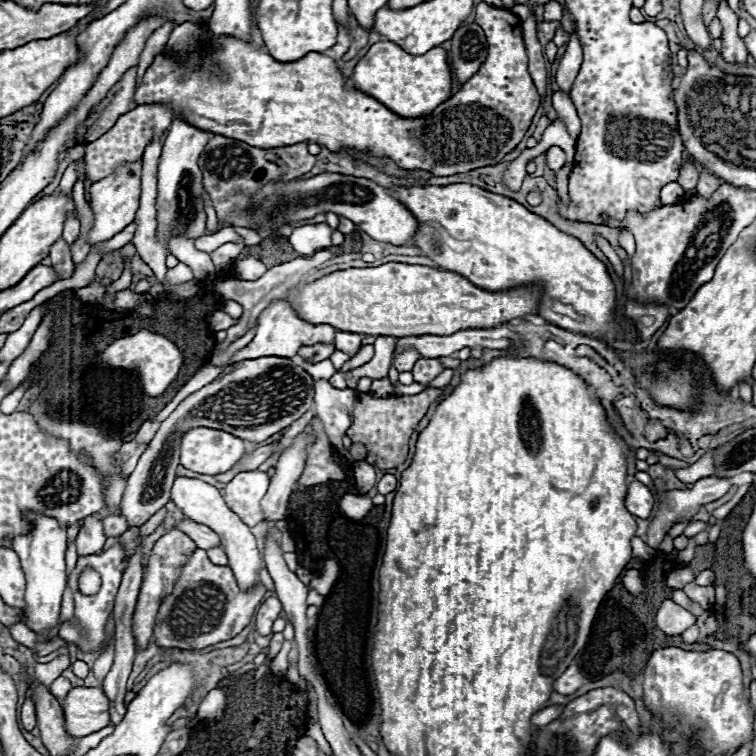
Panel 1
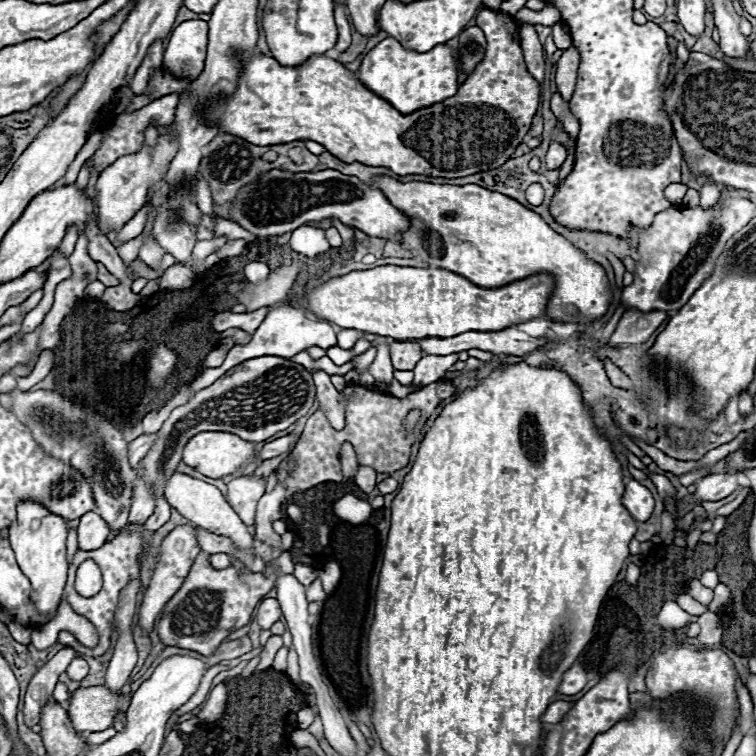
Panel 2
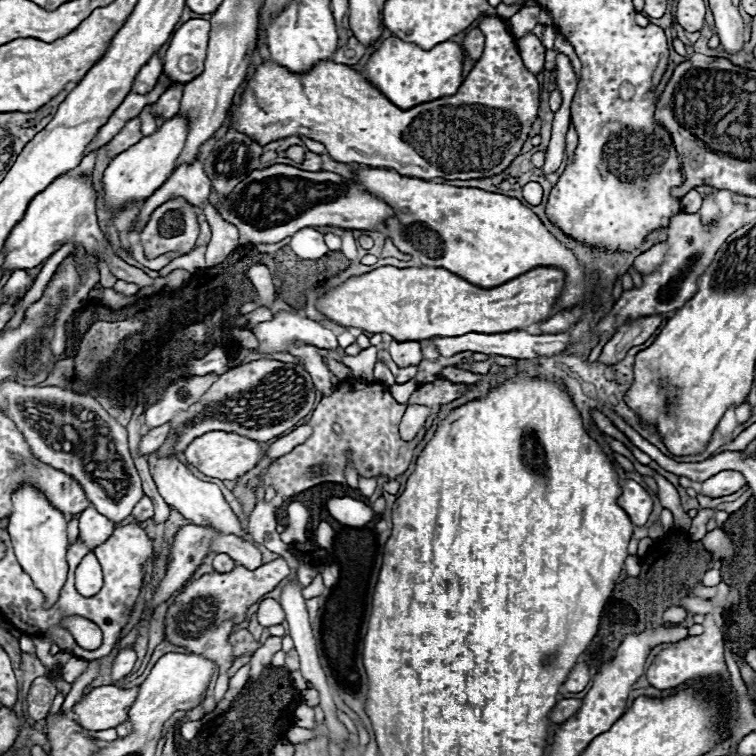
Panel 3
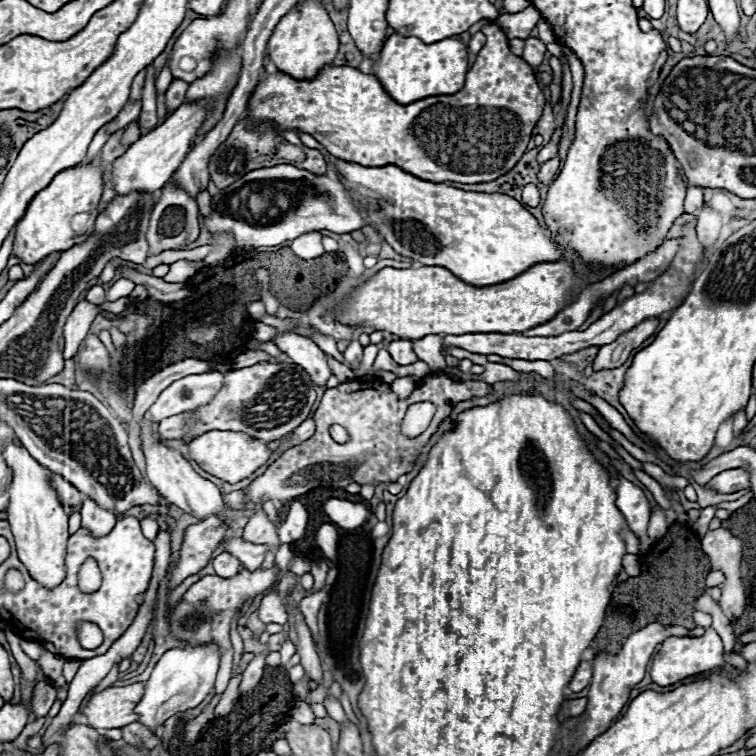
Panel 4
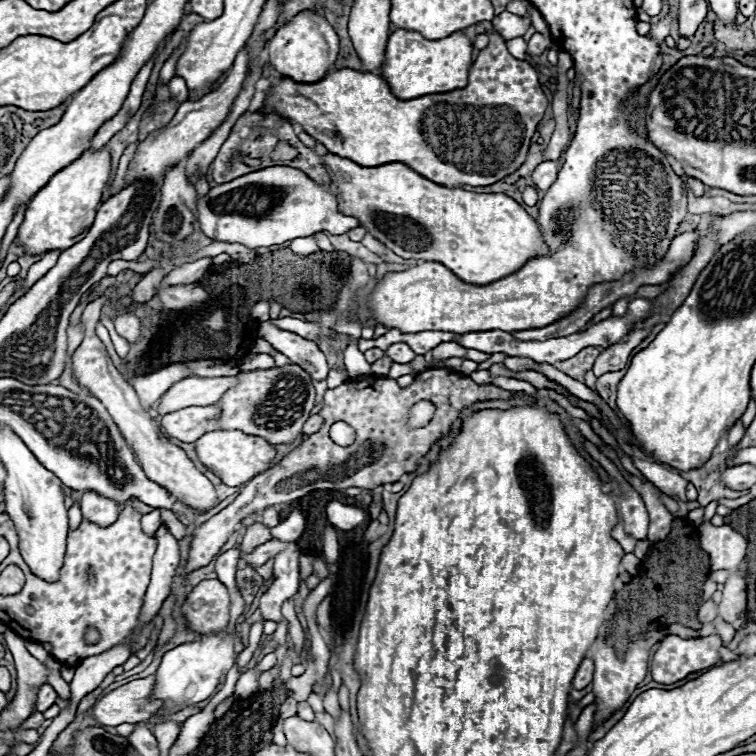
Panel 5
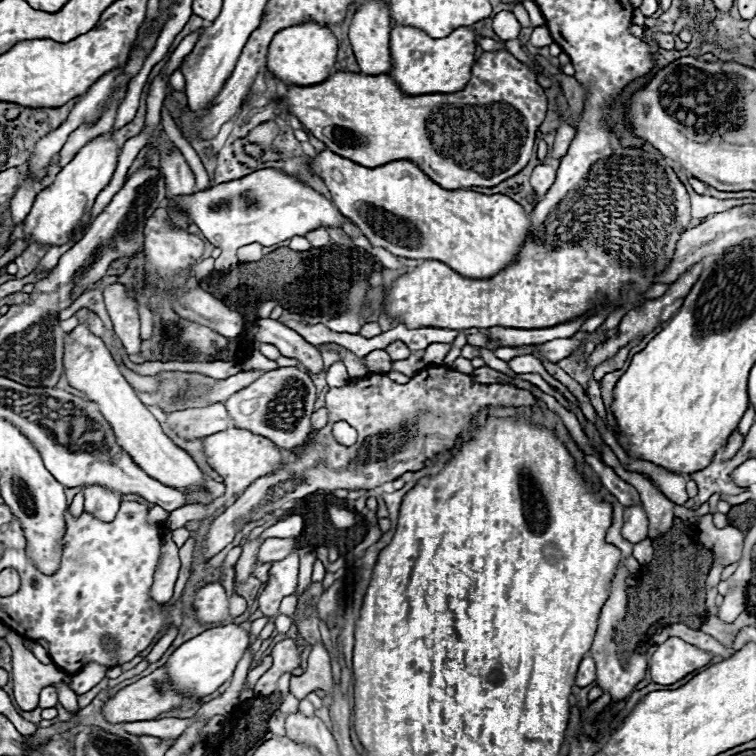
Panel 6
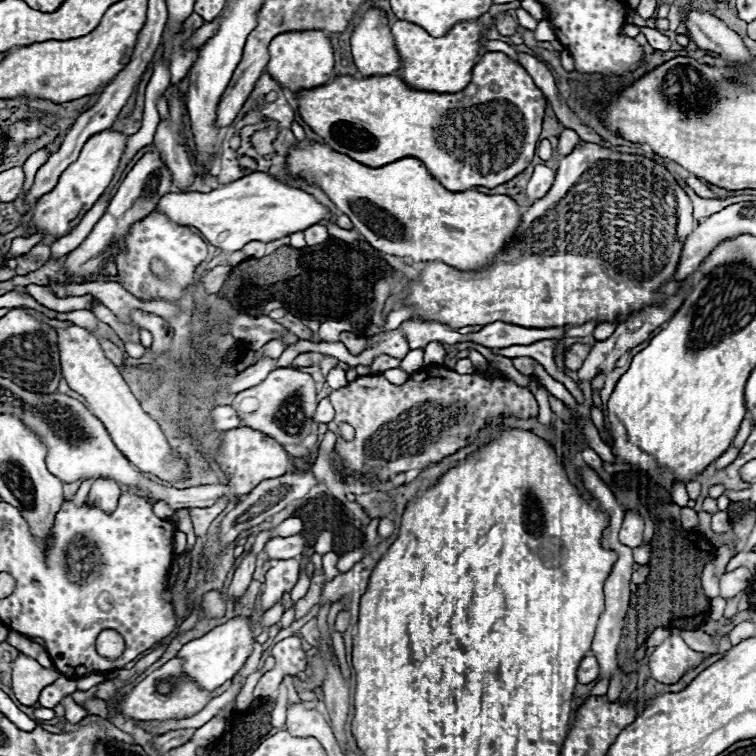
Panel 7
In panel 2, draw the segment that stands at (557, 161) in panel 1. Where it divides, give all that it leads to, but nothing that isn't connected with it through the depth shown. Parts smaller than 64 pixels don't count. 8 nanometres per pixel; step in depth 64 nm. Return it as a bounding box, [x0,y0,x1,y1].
[546,142,566,170]

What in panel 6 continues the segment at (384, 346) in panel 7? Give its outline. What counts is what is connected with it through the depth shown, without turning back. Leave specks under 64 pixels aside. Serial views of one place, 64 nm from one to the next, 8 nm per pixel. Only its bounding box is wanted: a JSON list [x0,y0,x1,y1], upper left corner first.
[384,342,412,360]

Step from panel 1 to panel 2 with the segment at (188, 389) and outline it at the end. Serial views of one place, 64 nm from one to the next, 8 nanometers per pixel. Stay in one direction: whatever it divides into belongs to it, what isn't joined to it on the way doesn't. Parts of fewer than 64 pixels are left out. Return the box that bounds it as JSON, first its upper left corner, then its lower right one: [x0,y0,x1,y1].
[190,306,336,390]

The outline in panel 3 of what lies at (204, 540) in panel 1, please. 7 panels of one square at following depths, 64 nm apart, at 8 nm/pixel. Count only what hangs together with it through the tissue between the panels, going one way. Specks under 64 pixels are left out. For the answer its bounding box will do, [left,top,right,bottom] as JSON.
[210,534,262,570]

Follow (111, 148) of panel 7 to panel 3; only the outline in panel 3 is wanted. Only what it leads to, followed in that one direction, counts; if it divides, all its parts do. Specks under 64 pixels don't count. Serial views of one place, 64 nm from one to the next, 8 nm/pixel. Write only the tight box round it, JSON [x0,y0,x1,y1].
[2,174,118,274]

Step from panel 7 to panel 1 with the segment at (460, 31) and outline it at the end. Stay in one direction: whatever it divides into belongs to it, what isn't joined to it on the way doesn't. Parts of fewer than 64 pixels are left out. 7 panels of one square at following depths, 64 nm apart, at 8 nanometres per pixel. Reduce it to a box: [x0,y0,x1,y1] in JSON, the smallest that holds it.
[350,42,452,118]

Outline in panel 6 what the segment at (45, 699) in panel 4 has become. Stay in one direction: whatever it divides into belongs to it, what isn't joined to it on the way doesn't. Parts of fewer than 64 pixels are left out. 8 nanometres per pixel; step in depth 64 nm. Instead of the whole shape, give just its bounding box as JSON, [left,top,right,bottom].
[40,686,58,710]

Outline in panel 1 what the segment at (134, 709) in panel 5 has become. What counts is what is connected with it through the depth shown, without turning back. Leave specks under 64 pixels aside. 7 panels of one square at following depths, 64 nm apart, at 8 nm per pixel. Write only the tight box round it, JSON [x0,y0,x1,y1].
[62,688,110,738]

